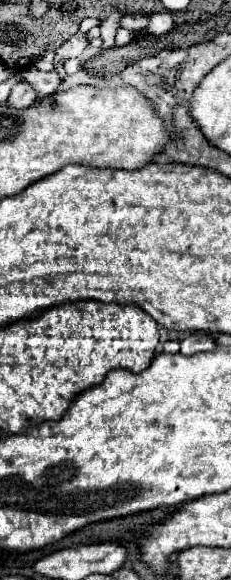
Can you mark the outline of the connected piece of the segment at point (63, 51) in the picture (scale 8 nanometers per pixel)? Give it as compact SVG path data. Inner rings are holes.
M77 32L72 35L66 43L64 43L56 52L55 64L66 62L71 58L76 58L82 55L87 46L85 35Z

